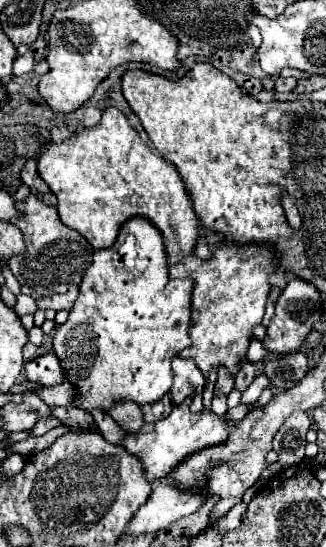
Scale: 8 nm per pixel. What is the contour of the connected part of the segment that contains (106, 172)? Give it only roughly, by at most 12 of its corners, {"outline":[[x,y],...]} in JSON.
{"outline":[[114,106],[38,174],[94,248],[146,216],[170,264],[198,220],[176,166]]}

